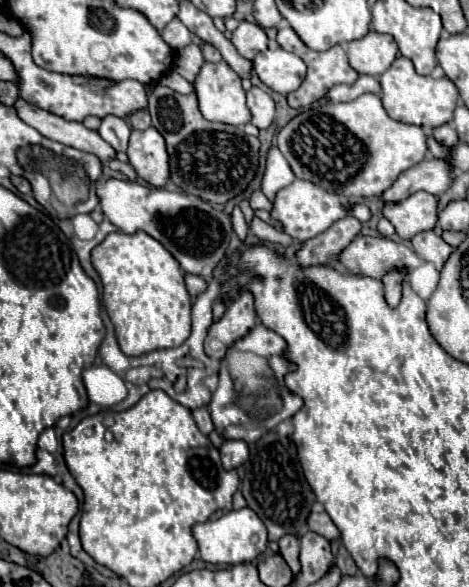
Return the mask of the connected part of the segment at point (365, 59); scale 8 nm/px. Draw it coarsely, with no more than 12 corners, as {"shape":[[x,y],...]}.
{"shape":[[368,32],[348,42],[358,74],[380,76],[398,46],[390,34]]}

